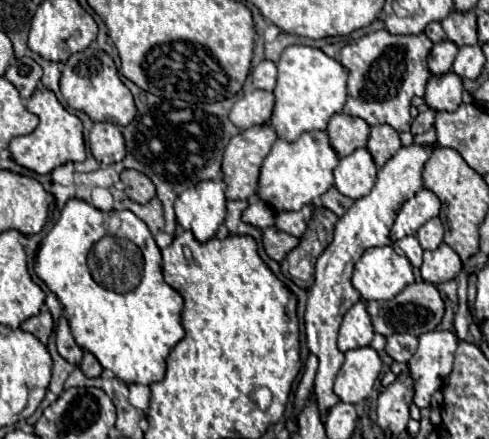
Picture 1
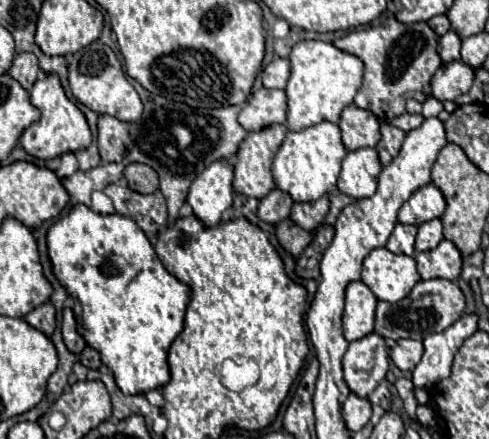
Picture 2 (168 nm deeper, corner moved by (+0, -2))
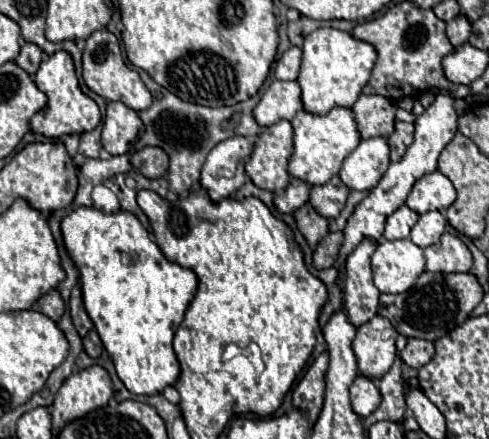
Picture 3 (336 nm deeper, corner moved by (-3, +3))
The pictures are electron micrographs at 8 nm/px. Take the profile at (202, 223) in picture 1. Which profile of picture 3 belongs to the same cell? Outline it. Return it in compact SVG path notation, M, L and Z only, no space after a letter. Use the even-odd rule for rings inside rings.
M243 136L219 142L207 156L201 168L201 188L213 204L231 198L245 184L245 162L251 156L253 144Z

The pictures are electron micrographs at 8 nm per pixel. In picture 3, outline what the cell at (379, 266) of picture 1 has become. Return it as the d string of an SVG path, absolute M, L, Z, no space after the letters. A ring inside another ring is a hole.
M381 240L371 256L373 280L383 294L407 292L425 270L423 250L411 240Z

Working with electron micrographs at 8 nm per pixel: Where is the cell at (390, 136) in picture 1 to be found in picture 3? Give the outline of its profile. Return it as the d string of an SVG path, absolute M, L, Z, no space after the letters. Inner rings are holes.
M395 122L395 132L387 138L391 148L391 160L399 160L407 146L413 142L413 124Z

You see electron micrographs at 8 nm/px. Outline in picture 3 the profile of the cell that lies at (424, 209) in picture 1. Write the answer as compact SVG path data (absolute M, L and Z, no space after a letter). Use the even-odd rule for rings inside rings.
M435 170L433 174L427 174L415 182L405 204L417 214L425 214L429 210L449 208L455 196L457 194L451 180Z

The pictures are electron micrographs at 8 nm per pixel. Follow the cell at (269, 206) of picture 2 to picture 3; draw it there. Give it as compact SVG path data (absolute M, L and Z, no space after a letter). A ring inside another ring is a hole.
M291 178L289 186L275 196L275 208L279 214L291 214L293 210L301 208L309 200L309 186L303 180Z

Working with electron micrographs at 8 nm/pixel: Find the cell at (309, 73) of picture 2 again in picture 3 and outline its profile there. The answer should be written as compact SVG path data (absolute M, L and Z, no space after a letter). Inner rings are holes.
M317 28L311 32L303 44L301 72L297 78L301 86L303 110L325 116L335 106L351 108L371 76L375 58L377 54L371 44L355 40L347 32L335 28Z

